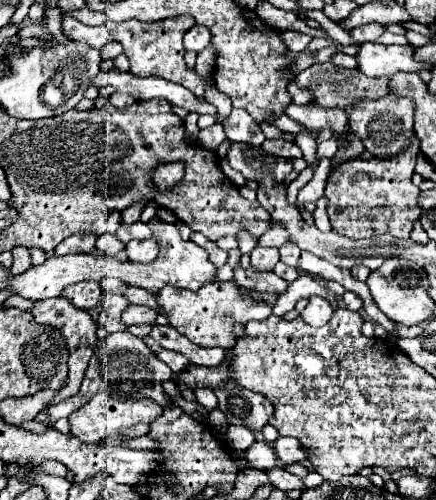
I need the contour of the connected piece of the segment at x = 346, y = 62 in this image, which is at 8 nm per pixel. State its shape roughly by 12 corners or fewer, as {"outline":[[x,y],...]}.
{"outline":[[342,52],[330,58],[338,68],[356,68],[356,60]]}

